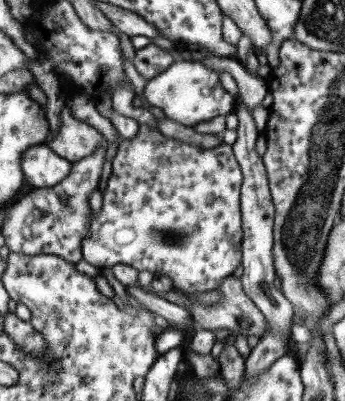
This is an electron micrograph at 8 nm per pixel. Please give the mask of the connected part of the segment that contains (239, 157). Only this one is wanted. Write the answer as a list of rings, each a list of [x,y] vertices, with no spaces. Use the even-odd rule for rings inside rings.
[[[235,97],[234,109],[231,111],[237,118],[237,137],[232,143],[232,153],[238,162],[242,172],[242,182],[240,184],[240,221],[243,236],[241,238],[241,257],[242,274],[240,283],[243,292],[253,301],[265,318],[265,331],[258,338],[257,344],[253,347],[244,360],[244,372],[249,379],[265,371],[273,361],[280,356],[287,355],[287,336],[289,336],[291,317],[295,315],[292,304],[282,295],[273,285],[276,277],[272,264],[272,222],[274,218],[274,208],[268,190],[267,177],[262,159],[255,154],[255,141],[259,131],[251,117],[250,110],[239,98]]]

